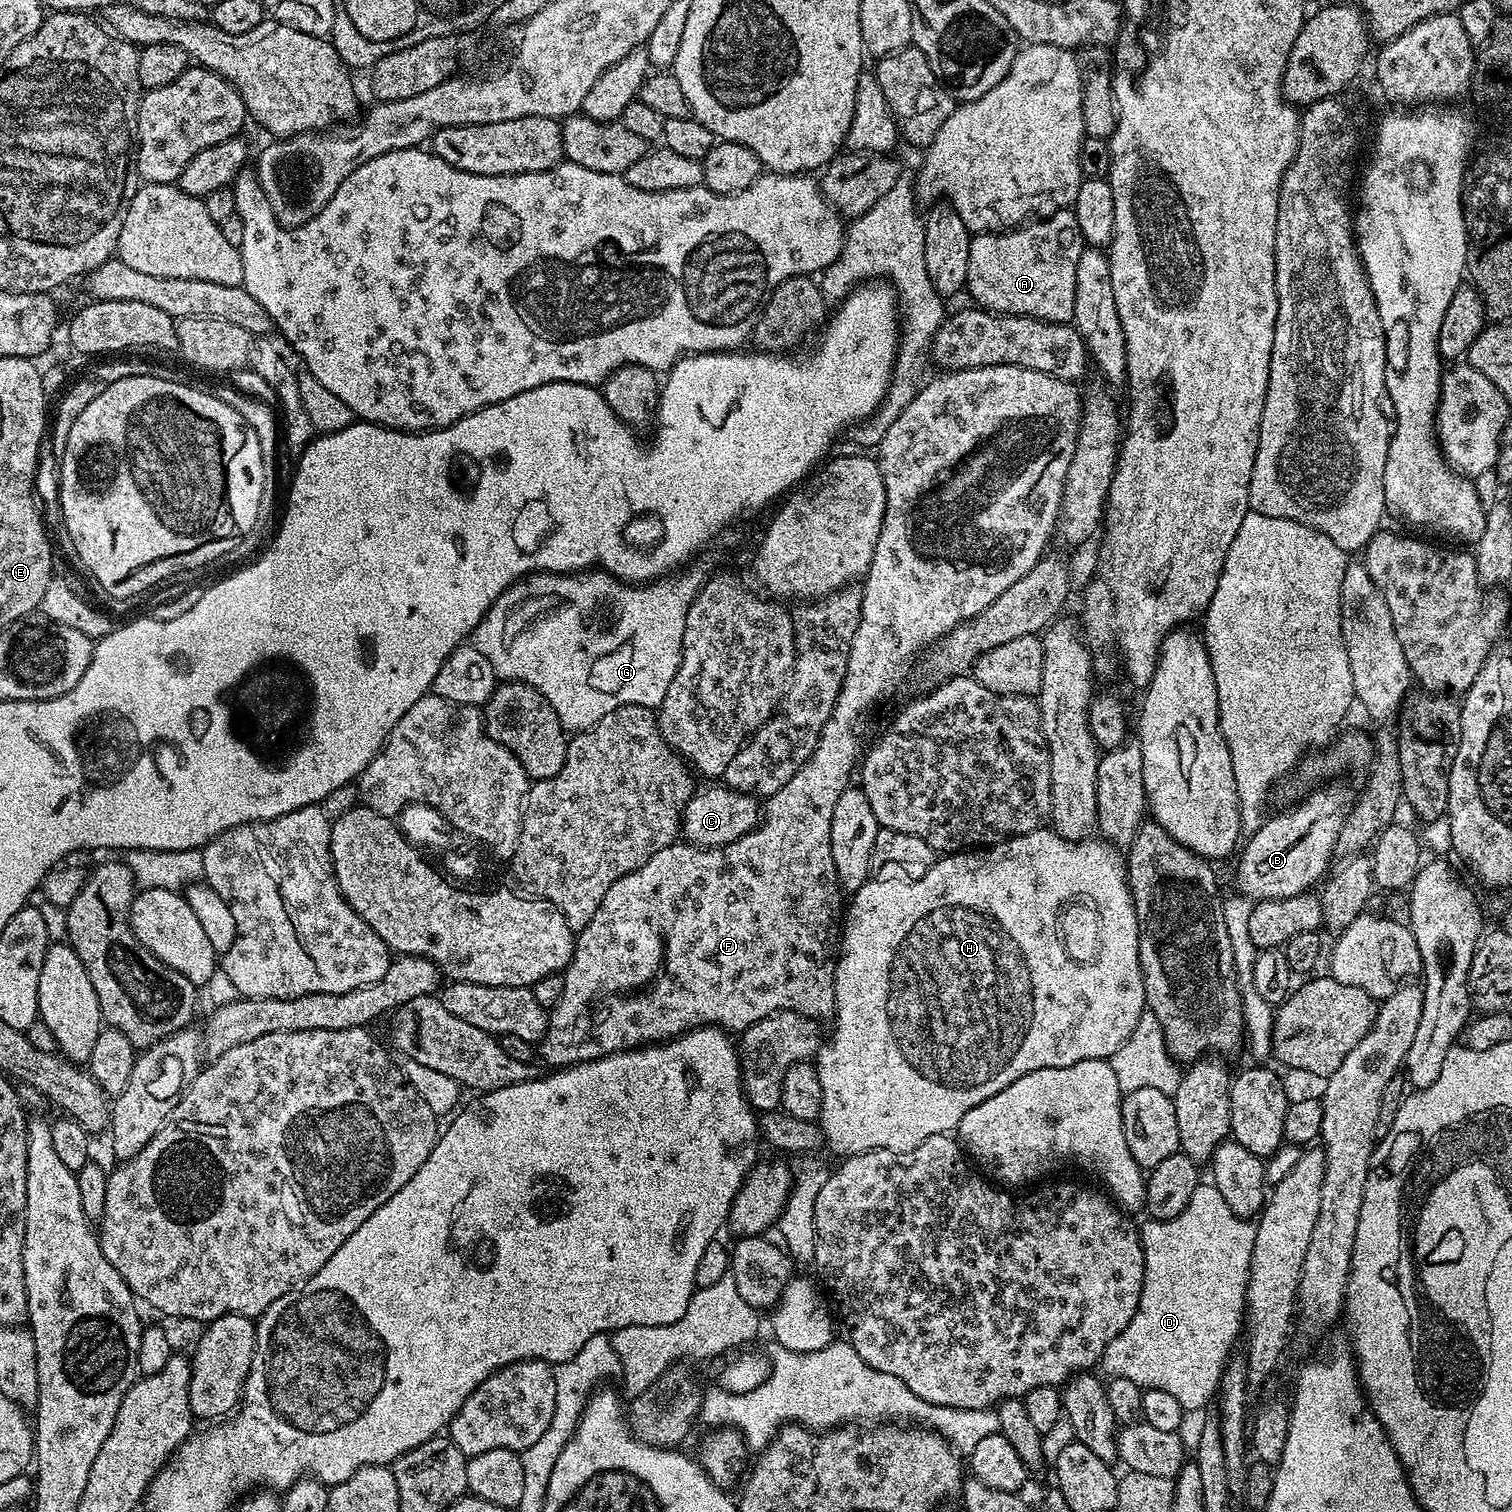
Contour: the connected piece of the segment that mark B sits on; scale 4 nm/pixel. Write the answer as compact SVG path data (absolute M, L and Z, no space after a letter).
M1328 782L1309 791L1312 793L1297 808L1278 816L1269 815L1258 831L1247 837L1248 842L1243 843L1238 854L1240 861L1236 864L1239 895L1253 902L1281 900L1315 889L1325 879L1334 860L1332 852L1339 830L1346 822L1354 798L1353 793L1336 784L1339 783Z

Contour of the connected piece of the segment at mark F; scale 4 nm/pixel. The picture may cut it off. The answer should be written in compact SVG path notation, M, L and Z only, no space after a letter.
M995 364L994 366L978 366L966 370L944 370L933 380L929 379L921 388L920 393L894 418L894 426L886 430L882 442L878 446L878 463L882 482L886 486L886 510L882 530L878 534L878 542L874 546L872 561L862 580L862 610L858 630L850 642L848 669L842 682L842 690L838 694L838 702L834 702L834 710L830 710L830 718L826 718L826 726L822 726L818 746L810 754L810 758L782 790L767 797L762 808L762 819L756 829L747 832L742 838L730 842L721 848L698 848L695 844L677 842L658 850L646 866L638 866L630 874L618 878L610 890L602 898L598 910L594 910L594 918L586 927L579 929L575 937L576 945L572 951L572 961L568 963L562 975L566 982L566 990L562 990L562 998L548 1013L548 1029L538 1041L538 1056L545 1065L567 1066L597 1060L615 1052L629 1052L631 1048L656 1046L666 1040L673 1040L683 1032L693 1028L715 1026L724 1029L729 1034L743 1033L754 1022L776 1012L800 1012L817 1022L831 1021L836 1015L836 957L840 951L842 921L846 915L846 896L840 887L840 879L834 866L834 854L830 854L830 826L834 818L834 802L849 787L851 778L858 768L862 756L860 735L864 732L864 719L868 711L903 678L906 670L912 664L912 659L919 657L929 646L940 640L947 632L963 620L982 614L998 598L998 594L1010 590L1018 578L1022 578L1049 551L1048 543L1058 528L1060 519L1060 503L1066 482L1066 470L1070 470L1070 460L1074 458L1074 450L1080 433L1080 417L1082 415L1082 392L1071 380L1063 380L1050 372L1039 372L1022 368L1019 364Z

